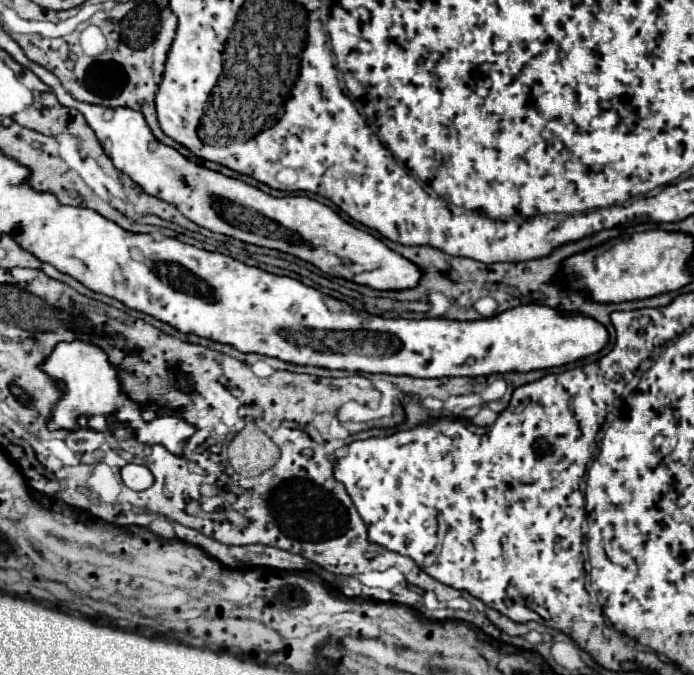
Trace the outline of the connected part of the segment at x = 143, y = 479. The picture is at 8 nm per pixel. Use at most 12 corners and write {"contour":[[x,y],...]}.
{"contour":[[141,464],[123,466],[121,478],[131,490],[147,490],[155,482]]}

